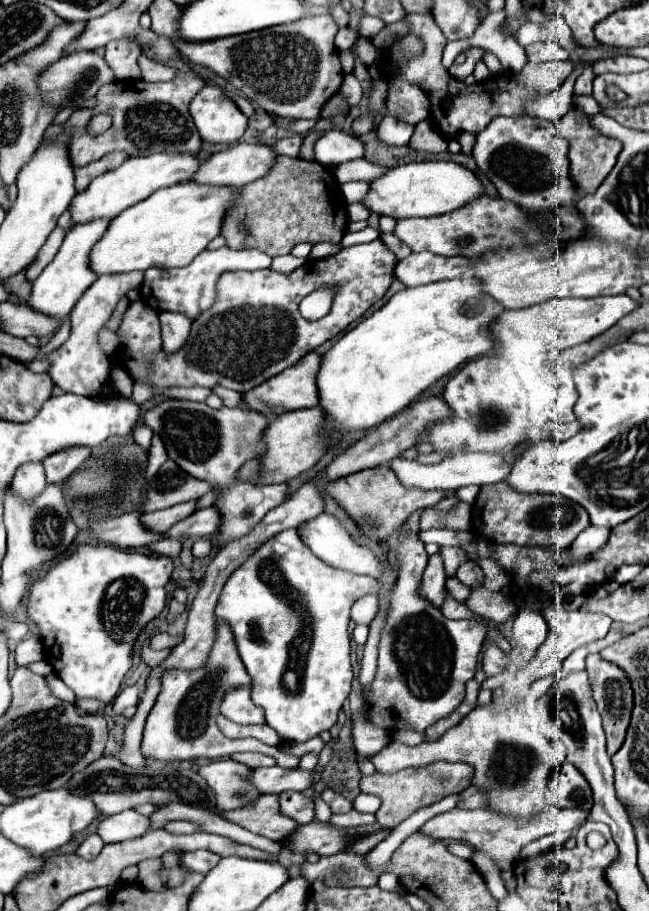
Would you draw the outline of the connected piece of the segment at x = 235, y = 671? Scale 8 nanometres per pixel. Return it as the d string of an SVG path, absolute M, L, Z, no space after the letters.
M217 620L217 640L215 646L209 654L209 660L205 666L183 672L183 670L171 670L163 676L161 680L161 692L157 696L155 706L151 708L141 740L141 752L145 760L159 760L159 762L181 762L181 760L197 760L197 758L229 758L235 752L261 752L277 758L277 764L283 768L295 768L299 766L299 758L283 754L275 746L265 746L263 742L255 738L245 738L245 740L231 740L225 738L217 724L215 718L219 714L219 704L225 696L227 690L233 686L245 686L249 684L251 678L237 654L235 648L235 638L231 630L225 626L225 622Z

